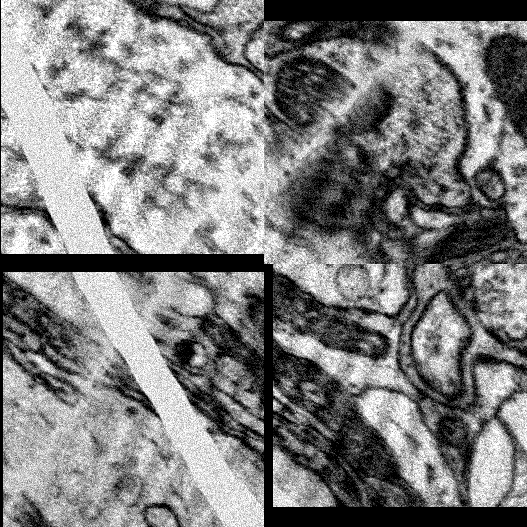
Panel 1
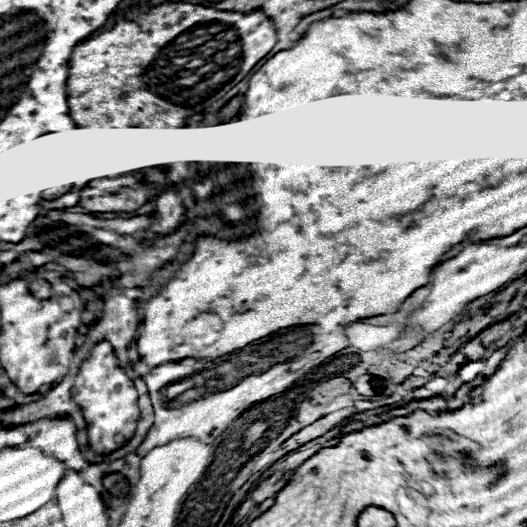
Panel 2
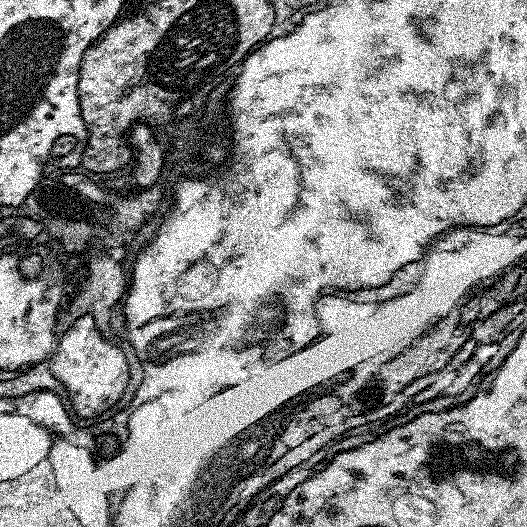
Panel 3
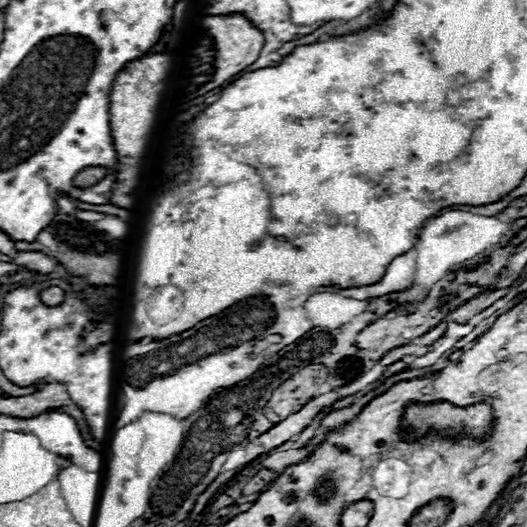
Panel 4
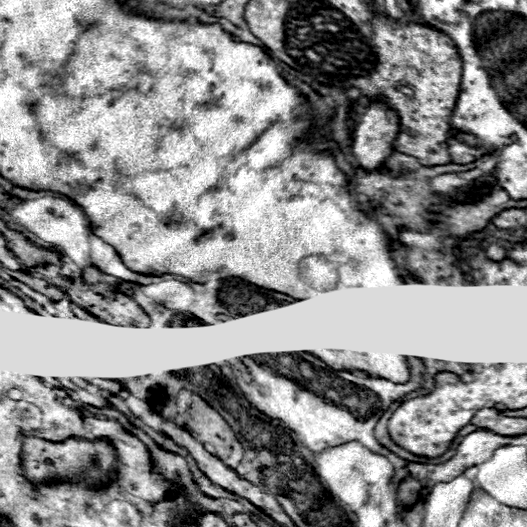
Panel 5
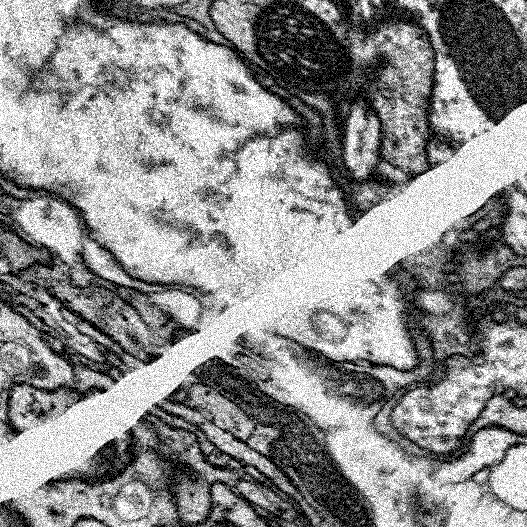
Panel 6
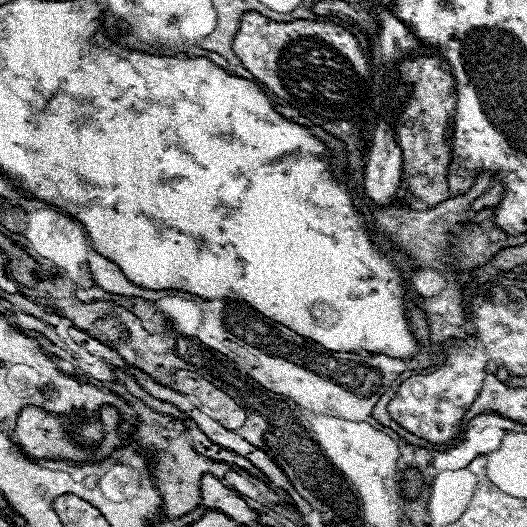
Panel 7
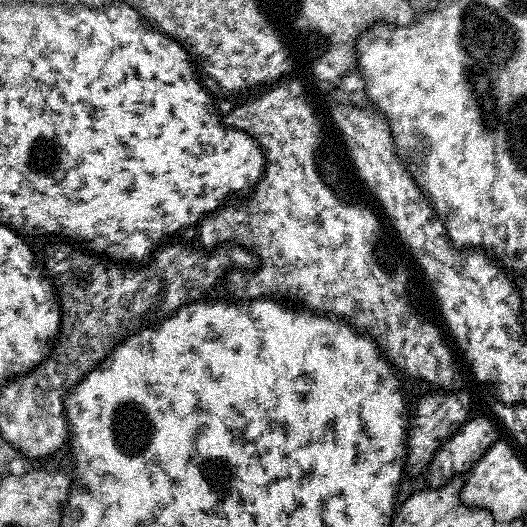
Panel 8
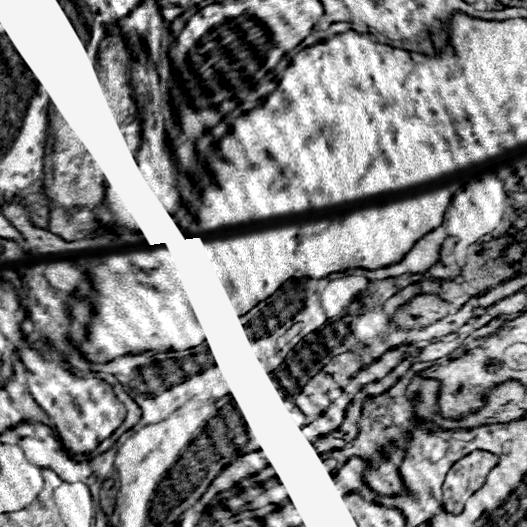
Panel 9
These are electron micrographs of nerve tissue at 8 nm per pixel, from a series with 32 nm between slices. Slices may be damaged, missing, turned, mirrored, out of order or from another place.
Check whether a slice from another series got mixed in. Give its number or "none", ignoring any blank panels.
8

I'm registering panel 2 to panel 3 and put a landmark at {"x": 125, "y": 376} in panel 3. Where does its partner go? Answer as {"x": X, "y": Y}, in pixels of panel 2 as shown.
{"x": 137, "y": 416}

